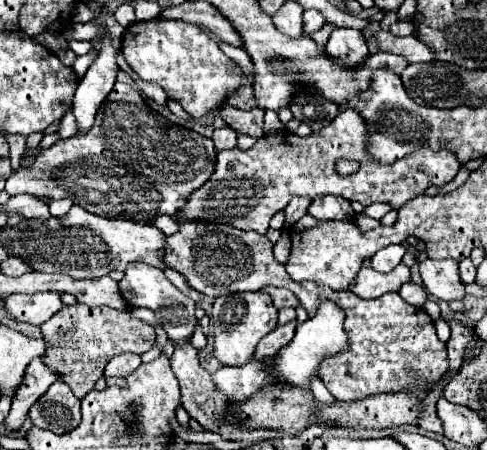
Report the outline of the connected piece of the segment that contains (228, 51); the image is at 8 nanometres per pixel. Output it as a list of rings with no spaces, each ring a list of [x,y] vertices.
[[[221,42],[219,48],[221,48],[221,52],[223,52],[227,58],[231,58],[235,64],[239,64],[239,66],[245,70],[245,74],[255,74],[255,72],[253,72],[253,62],[251,62],[251,58],[249,58],[249,54],[247,54],[245,50],[233,48],[233,46],[225,44],[225,42]]]

